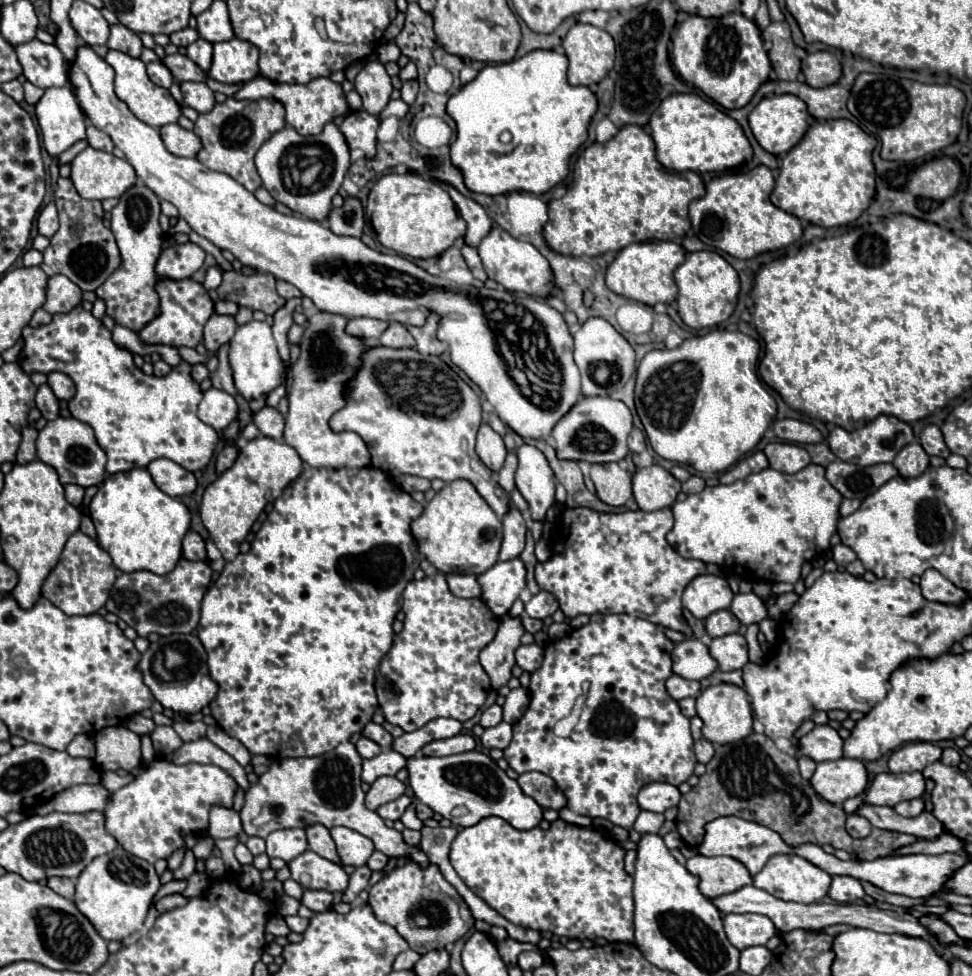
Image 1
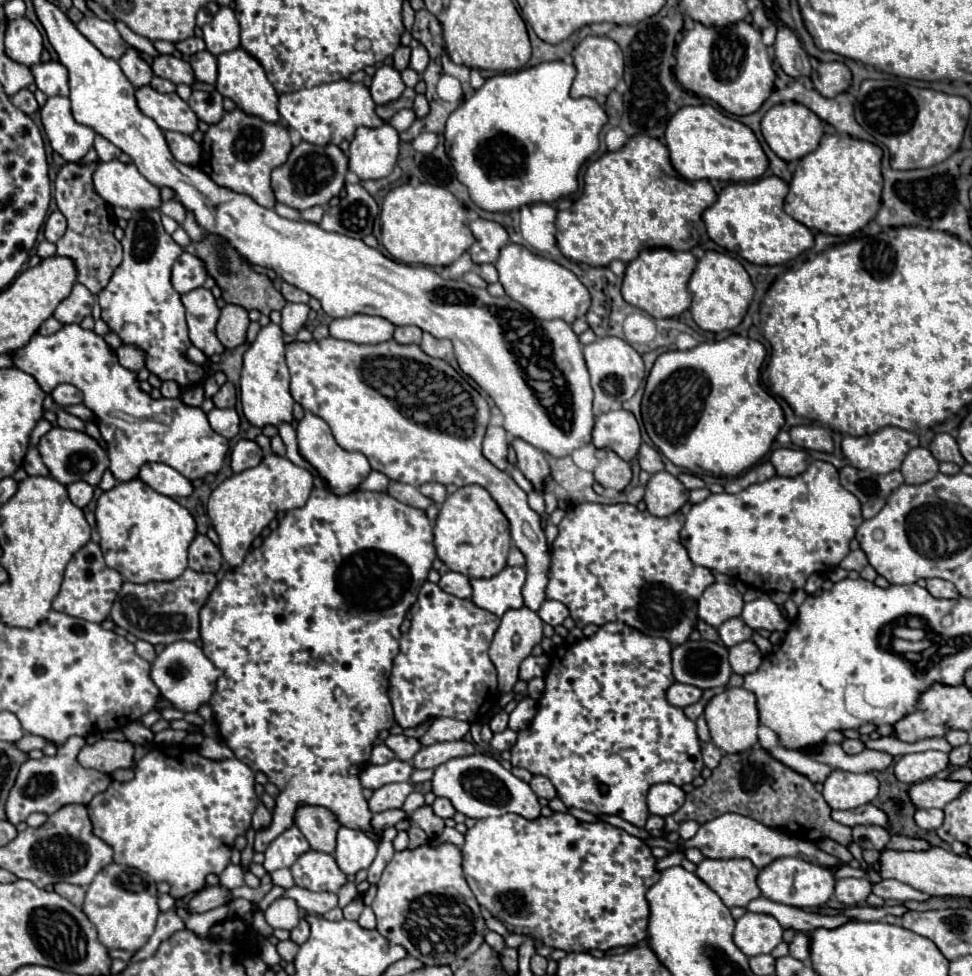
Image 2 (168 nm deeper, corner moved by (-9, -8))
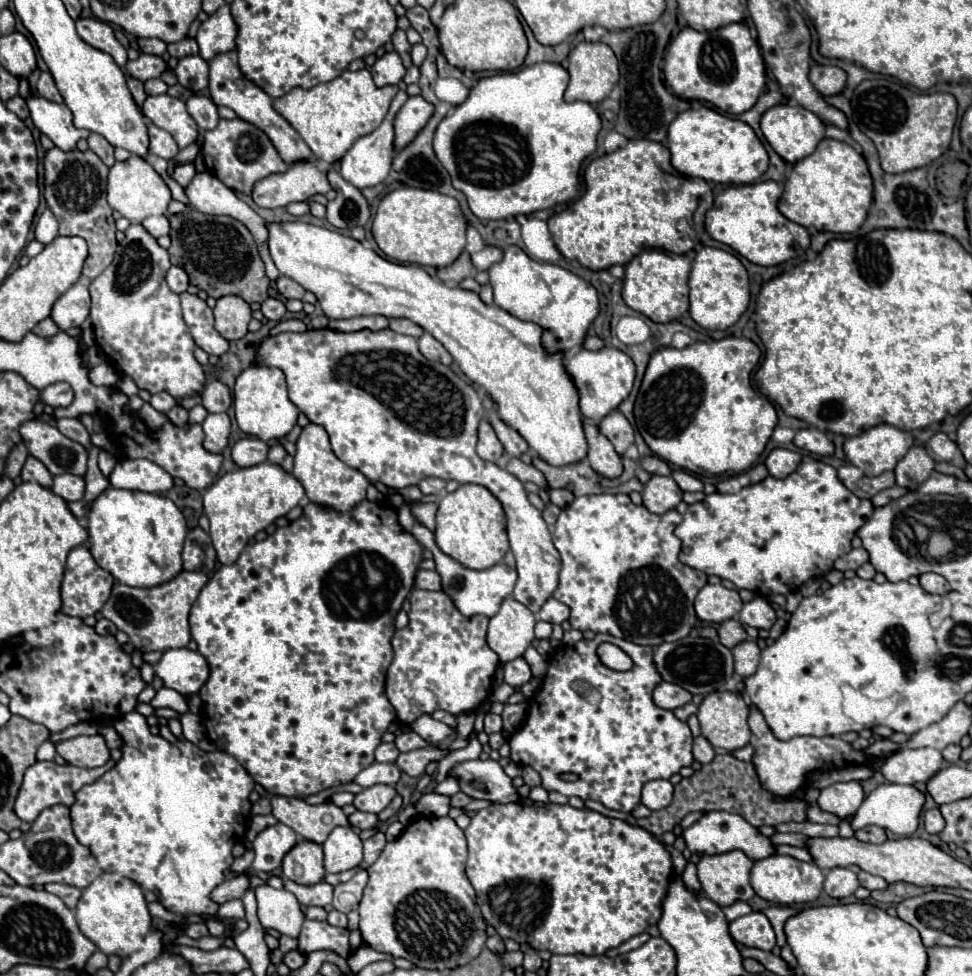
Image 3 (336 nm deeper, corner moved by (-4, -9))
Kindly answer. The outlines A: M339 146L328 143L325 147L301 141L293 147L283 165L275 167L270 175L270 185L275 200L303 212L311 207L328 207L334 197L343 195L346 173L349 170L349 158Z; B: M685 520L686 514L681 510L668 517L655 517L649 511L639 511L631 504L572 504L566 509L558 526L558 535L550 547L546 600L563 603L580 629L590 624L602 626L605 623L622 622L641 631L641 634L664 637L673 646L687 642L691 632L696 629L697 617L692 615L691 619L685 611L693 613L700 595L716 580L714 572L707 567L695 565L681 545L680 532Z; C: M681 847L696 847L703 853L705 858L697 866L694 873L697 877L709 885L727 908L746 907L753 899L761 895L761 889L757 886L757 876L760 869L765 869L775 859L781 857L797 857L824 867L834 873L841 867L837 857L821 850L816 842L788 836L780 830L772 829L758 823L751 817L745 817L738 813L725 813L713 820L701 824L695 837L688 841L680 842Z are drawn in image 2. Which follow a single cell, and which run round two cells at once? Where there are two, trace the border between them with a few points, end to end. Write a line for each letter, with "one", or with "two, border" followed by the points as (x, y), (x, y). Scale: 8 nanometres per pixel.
A: one
B: one
C: two, border (705, 858), (748, 858), (759, 869)

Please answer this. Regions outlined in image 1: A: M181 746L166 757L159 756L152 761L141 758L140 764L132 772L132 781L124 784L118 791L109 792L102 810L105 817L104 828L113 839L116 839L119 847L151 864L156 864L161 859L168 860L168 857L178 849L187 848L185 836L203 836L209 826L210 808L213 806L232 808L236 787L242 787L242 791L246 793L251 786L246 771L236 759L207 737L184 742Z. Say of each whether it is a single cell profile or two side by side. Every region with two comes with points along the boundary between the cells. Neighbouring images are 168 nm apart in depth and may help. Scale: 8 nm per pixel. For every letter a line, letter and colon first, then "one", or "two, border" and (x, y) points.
A: two, border (165, 757), (180, 764), (188, 762), (216, 764), (221, 766), (239, 785)

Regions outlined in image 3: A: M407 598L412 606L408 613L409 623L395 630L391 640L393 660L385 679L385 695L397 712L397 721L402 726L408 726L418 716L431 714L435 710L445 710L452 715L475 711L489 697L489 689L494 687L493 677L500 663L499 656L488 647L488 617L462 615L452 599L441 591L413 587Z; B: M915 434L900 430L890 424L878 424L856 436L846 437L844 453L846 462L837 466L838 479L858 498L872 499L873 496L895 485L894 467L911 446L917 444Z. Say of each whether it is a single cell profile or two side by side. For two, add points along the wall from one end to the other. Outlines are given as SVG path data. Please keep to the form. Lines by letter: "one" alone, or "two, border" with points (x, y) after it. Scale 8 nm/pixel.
A: one
B: two, border (846, 462), (851, 462), (869, 476), (878, 477), (884, 471), (892, 471)

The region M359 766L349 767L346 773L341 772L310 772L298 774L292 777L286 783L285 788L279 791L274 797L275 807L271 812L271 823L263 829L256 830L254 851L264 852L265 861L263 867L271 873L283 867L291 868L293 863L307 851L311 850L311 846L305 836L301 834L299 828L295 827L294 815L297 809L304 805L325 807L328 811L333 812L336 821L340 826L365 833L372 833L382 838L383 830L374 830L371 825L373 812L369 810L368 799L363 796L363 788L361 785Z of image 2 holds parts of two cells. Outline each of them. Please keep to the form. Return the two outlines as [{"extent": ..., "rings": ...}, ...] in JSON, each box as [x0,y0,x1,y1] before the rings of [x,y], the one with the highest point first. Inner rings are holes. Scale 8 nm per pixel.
[{"extent":[254,766,383,852],"rings":[[[352,766],[349,767],[346,773],[310,772],[292,777],[286,783],[285,788],[280,790],[279,794],[274,797],[275,807],[270,810],[271,823],[263,829],[256,830],[254,851],[265,852],[267,846],[274,839],[277,839],[277,836],[295,826],[294,815],[297,813],[297,809],[304,805],[325,807],[328,811],[333,812],[333,816],[335,816],[340,826],[372,833],[377,835],[378,838],[382,838],[383,830],[374,830],[373,825],[371,825],[374,813],[369,810],[368,799],[363,796],[362,790],[364,787],[362,787],[360,780],[361,770],[362,768],[359,766]]]},{"extent":[263,826,309,873],"rings":[[[293,826],[267,846],[263,867],[269,873],[283,867],[291,868],[293,863],[309,850],[309,842],[301,834],[300,829]]]}]

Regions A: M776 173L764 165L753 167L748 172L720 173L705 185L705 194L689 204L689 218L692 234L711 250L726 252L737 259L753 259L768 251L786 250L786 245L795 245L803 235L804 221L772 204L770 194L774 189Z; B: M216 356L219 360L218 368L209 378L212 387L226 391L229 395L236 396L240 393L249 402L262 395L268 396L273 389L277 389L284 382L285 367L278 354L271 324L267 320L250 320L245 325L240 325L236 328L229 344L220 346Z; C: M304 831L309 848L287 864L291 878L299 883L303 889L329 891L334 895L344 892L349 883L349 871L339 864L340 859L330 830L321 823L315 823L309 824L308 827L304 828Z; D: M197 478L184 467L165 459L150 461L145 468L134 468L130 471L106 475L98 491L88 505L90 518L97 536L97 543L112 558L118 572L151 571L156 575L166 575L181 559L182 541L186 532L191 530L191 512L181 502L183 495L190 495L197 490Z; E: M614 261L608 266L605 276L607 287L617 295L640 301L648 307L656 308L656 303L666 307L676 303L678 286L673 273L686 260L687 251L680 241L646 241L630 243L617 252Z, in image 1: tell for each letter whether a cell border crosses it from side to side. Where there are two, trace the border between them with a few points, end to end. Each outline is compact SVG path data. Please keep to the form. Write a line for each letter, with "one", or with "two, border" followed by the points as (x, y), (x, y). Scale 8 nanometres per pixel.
A: one
B: two, border (229, 344), (228, 363), (237, 392)
C: two, border (308, 848), (323, 856), (338, 863)
D: two, border (145, 467), (153, 482), (161, 490), (179, 499)
E: one

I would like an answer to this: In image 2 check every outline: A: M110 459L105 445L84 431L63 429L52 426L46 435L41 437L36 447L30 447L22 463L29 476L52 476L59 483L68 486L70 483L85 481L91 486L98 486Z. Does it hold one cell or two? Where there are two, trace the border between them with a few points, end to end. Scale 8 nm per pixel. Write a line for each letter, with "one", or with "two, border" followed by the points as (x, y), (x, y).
A: two, border (36, 446), (42, 462), (50, 475)

